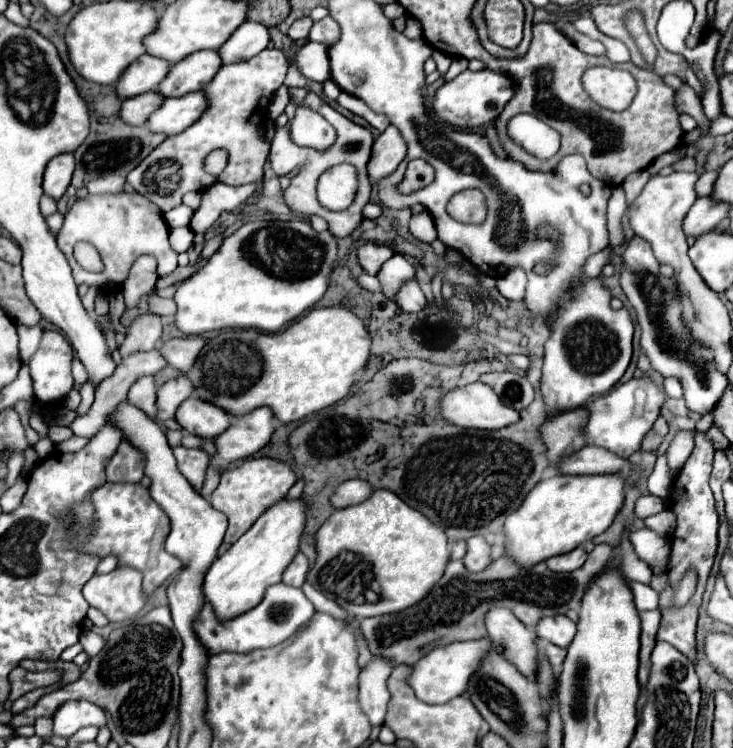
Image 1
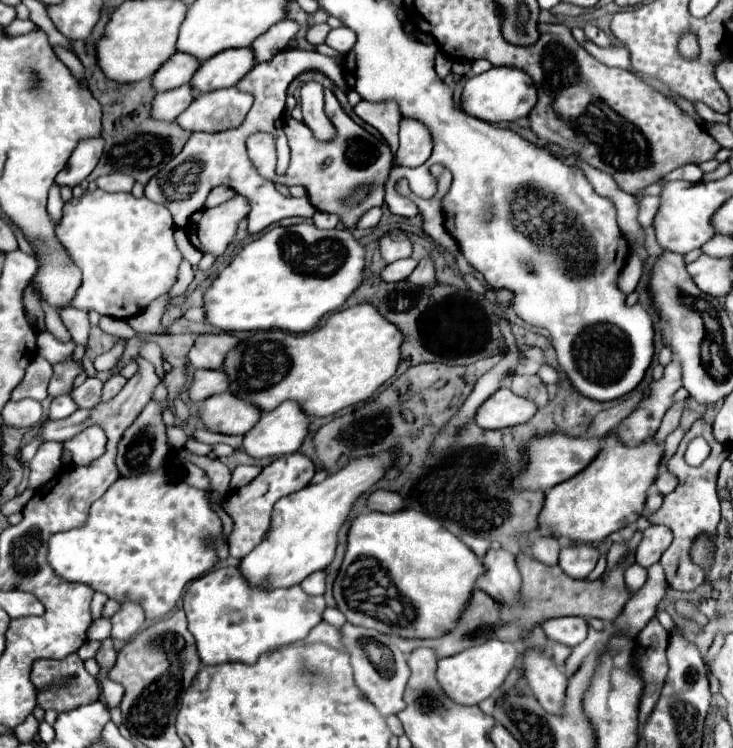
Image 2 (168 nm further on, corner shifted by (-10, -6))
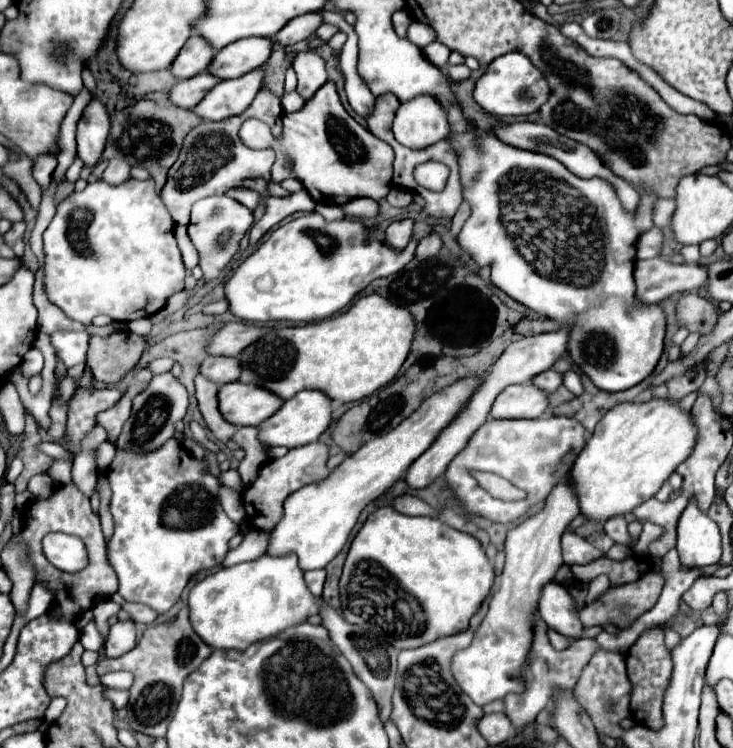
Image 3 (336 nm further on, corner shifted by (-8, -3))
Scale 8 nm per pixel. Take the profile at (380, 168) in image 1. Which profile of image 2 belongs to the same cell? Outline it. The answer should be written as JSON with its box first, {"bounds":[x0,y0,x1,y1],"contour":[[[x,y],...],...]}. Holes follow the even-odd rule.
{"bounds":[398,118,434,166],"contour":[[[416,118],[400,120],[400,148],[398,164],[400,166],[422,166],[432,154],[434,142],[428,126]]]}

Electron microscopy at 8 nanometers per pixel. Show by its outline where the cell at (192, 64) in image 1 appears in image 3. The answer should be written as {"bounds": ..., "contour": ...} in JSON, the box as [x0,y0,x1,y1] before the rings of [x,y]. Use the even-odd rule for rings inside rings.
{"bounds":[208,39,270,79],"contour":[[[270,39],[234,41],[214,55],[208,73],[218,79],[238,79],[240,75],[258,69],[270,57],[270,51]]]}

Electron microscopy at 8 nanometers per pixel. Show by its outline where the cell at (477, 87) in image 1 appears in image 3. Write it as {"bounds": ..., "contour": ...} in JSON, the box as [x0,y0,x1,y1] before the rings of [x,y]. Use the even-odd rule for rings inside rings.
{"bounds":[474,53,548,117],"contour":[[[506,53],[498,59],[494,59],[484,75],[476,81],[474,87],[474,99],[476,103],[490,115],[496,117],[518,117],[518,115],[530,115],[536,113],[548,99],[548,83],[544,75],[530,63],[530,59],[522,53]]]}

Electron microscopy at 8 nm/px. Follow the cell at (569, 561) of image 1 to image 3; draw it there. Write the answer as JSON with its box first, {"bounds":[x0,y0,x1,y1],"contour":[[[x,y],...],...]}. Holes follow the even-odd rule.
{"bounds":[562,531,604,565],"contour":[[[566,531],[562,535],[562,559],[566,565],[588,565],[596,559],[600,559],[604,553],[596,549],[592,543],[582,539],[576,533]]]}

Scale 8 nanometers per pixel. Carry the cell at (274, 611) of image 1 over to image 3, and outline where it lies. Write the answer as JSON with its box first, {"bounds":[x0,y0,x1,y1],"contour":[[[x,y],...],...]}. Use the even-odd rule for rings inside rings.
{"bounds":[188,557,322,651],"contour":[[[268,557],[222,567],[198,581],[188,595],[190,623],[194,631],[212,649],[244,651],[252,643],[274,637],[288,627],[304,623],[310,615],[318,615],[322,597],[314,597],[304,583],[298,557]]]}

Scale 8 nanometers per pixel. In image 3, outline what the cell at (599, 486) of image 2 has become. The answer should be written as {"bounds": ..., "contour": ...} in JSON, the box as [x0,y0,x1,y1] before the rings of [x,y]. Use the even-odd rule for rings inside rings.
{"bounds":[570,399,698,525],"contour":[[[652,399],[652,401],[648,401],[648,403],[622,403],[622,405],[616,405],[614,409],[610,409],[610,411],[598,421],[598,425],[596,425],[592,437],[588,439],[586,447],[582,449],[582,453],[580,453],[578,459],[574,461],[576,465],[574,465],[572,471],[570,471],[570,483],[572,483],[574,493],[576,493],[576,497],[578,497],[580,513],[582,513],[582,515],[586,517],[586,521],[592,523],[592,525],[606,523],[606,521],[612,519],[612,517],[622,517],[622,515],[626,515],[626,513],[632,513],[638,505],[642,505],[644,501],[648,501],[650,497],[654,497],[656,491],[664,485],[664,481],[674,473],[674,469],[690,455],[690,451],[692,451],[692,447],[694,447],[694,443],[696,443],[696,433],[698,433],[698,431],[696,431],[696,427],[694,427],[692,415],[690,415],[690,413],[684,413],[678,403],[670,403],[668,399]]]}

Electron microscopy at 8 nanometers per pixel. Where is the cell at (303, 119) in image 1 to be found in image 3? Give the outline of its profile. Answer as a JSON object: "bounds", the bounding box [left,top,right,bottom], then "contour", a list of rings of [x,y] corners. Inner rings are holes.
{"bounds":[292,51,328,101],"contour":[[[314,51],[298,53],[292,67],[298,75],[298,89],[296,91],[304,97],[304,101],[312,99],[314,93],[328,81],[324,59],[318,57]]]}

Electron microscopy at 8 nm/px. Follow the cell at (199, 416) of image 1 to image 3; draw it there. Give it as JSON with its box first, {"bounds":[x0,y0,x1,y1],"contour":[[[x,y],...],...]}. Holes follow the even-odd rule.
{"bounds":[218,383,282,425],"contour":[[[226,383],[218,391],[218,409],[222,417],[236,425],[258,425],[262,419],[268,419],[278,411],[282,399],[274,399],[270,391],[262,391],[260,387],[250,387],[244,383]]]}

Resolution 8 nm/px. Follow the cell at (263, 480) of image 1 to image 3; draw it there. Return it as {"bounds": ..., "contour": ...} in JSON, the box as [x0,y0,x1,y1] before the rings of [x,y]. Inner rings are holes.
{"bounds":[242,441,330,533],"contour":[[[316,441],[316,443],[302,445],[302,447],[294,447],[284,457],[262,465],[256,481],[252,485],[248,485],[242,493],[242,503],[246,509],[248,525],[254,529],[260,529],[264,533],[270,533],[274,529],[274,525],[278,523],[278,519],[282,517],[282,503],[284,503],[286,495],[294,493],[296,489],[300,489],[308,483],[324,479],[330,473],[326,469],[326,461],[328,461],[328,447],[320,441]]]}

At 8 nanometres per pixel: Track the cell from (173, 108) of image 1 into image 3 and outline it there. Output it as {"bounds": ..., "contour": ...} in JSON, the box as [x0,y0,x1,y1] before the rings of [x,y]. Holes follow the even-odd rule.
{"bounds":[192,69,262,121],"contour":[[[254,69],[238,79],[220,81],[192,111],[204,121],[224,121],[228,117],[242,115],[254,101],[262,79],[262,69]]]}

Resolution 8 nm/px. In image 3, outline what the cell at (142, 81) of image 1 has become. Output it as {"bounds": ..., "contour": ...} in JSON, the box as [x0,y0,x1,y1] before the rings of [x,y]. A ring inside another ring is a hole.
{"bounds":[170,35,214,79],"contour":[[[192,35],[186,45],[180,49],[178,57],[170,65],[170,73],[176,79],[190,79],[198,73],[204,73],[214,57],[214,49],[198,35]]]}

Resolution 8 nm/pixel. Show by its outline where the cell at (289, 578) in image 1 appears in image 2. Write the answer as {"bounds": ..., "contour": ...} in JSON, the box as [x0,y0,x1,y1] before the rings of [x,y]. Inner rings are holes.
{"bounds":[302,572,326,596],"contour":[[[314,572],[314,574],[310,574],[306,580],[302,580],[302,590],[306,592],[306,594],[310,594],[310,596],[322,596],[324,594],[324,590],[326,590],[326,586],[324,586],[324,572]]]}

